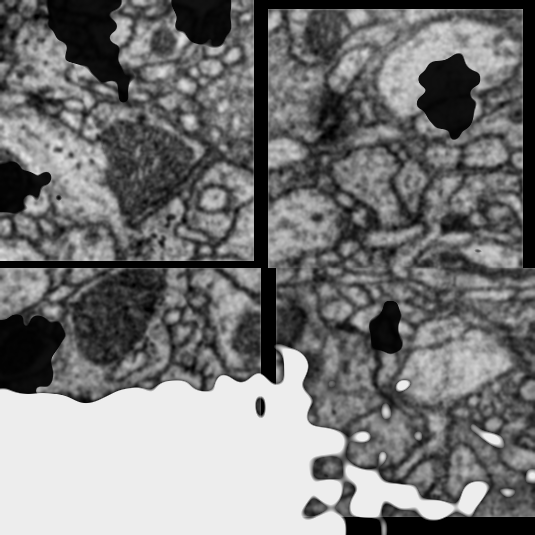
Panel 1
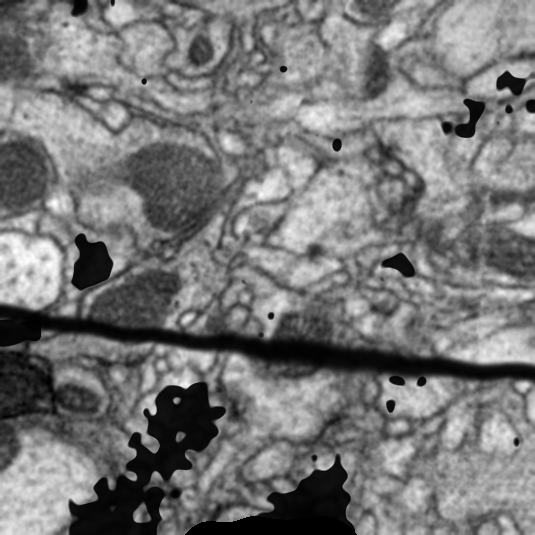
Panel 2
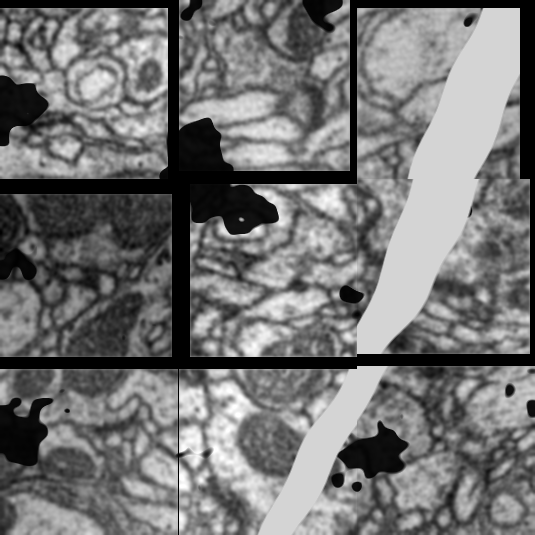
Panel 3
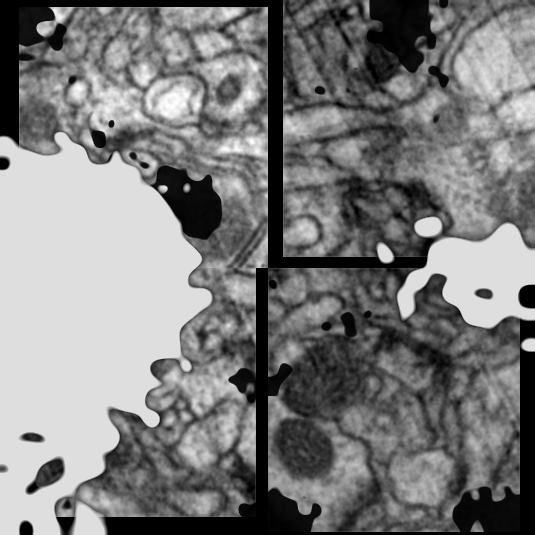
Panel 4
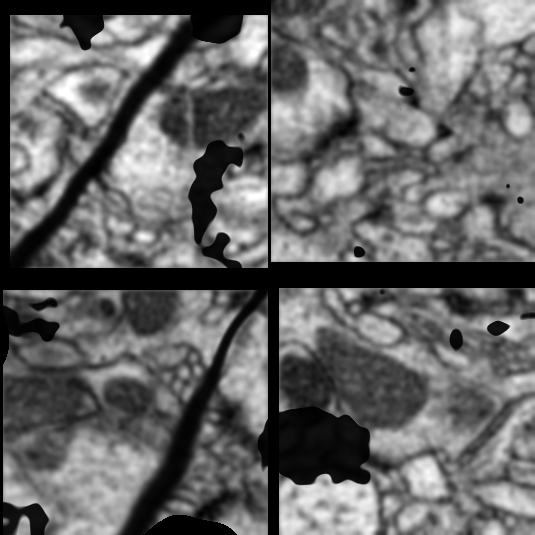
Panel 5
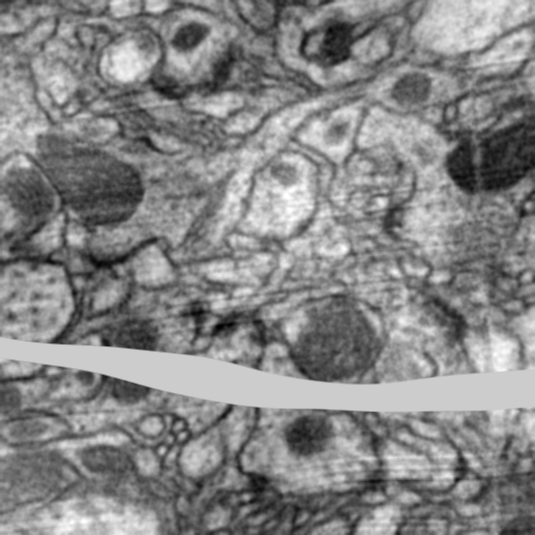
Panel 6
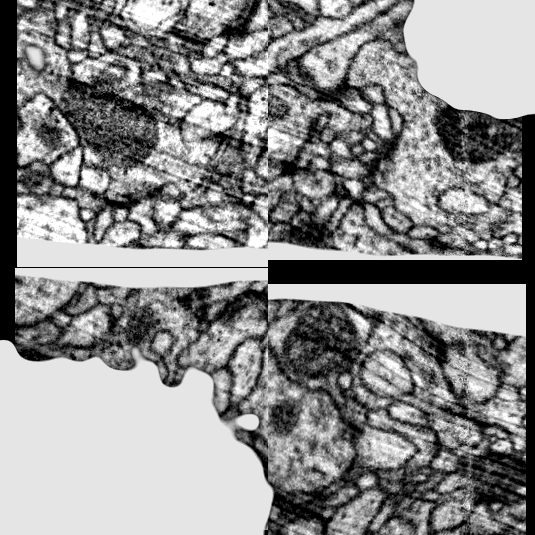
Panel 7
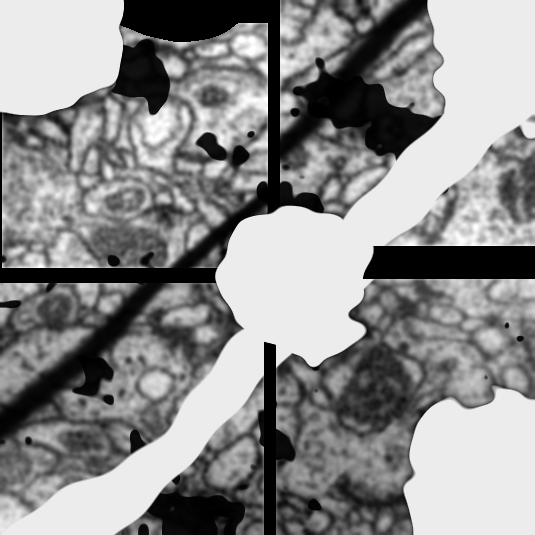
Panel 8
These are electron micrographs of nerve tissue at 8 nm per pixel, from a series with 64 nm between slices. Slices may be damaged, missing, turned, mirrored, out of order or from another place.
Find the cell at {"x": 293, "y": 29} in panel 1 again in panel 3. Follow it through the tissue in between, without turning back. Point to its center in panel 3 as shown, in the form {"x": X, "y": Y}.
{"x": 299, "y": 32}

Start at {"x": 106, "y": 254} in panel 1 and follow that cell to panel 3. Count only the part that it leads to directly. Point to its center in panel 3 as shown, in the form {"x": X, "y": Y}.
{"x": 78, "y": 300}

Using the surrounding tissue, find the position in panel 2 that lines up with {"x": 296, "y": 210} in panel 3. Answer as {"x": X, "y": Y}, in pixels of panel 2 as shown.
{"x": 319, "y": 164}

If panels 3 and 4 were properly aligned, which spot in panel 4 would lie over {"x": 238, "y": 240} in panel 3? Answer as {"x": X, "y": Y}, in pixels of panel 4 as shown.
{"x": 297, "y": 247}

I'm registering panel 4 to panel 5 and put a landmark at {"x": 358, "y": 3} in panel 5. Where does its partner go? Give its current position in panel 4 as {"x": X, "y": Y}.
{"x": 408, "y": 388}

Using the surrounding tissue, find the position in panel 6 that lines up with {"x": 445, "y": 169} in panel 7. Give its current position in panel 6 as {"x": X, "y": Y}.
{"x": 460, "y": 206}

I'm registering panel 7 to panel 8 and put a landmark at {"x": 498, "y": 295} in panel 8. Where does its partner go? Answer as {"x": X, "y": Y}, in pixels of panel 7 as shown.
{"x": 445, "y": 205}

